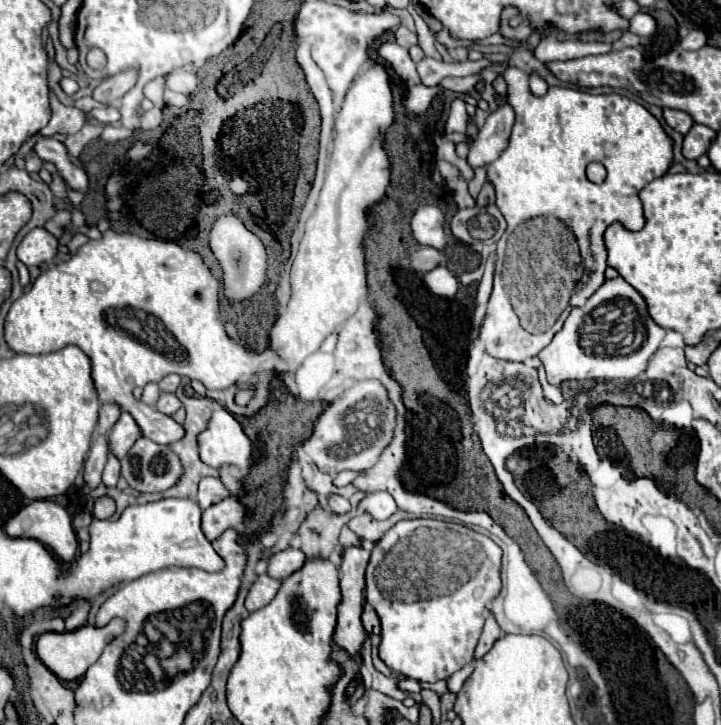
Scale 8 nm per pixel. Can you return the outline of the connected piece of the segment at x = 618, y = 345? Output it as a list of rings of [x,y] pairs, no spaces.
[[[621,277],[605,281],[583,307],[573,307],[561,331],[555,333],[551,343],[541,349],[539,357],[545,365],[547,381],[555,387],[565,381],[585,379],[621,379],[633,381],[647,367],[653,353],[661,347],[665,331],[651,321],[647,305],[627,281]]]

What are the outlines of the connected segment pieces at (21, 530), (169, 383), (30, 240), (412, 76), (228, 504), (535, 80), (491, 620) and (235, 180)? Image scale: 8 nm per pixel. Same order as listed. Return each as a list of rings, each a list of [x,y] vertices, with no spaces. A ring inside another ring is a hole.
[[[33,501],[27,507],[23,507],[17,515],[14,515],[6,524],[5,531],[9,537],[31,537],[41,541],[43,545],[51,547],[53,553],[64,563],[73,562],[77,554],[77,537],[71,525],[69,513],[57,505],[55,501]]]
[[[167,375],[163,381],[159,381],[159,389],[165,391],[165,393],[175,393],[179,383],[181,383],[179,375]]]
[[[43,227],[29,231],[17,247],[17,257],[27,267],[51,263],[55,255],[57,255],[57,239],[51,233],[47,233]]]
[[[385,41],[385,43],[379,45],[377,53],[379,53],[379,57],[383,57],[393,67],[395,75],[401,75],[401,79],[407,85],[419,85],[419,77],[417,77],[417,71],[415,71],[415,63],[411,61],[407,49],[399,47],[397,43]]]
[[[227,497],[203,511],[201,531],[209,541],[213,541],[225,529],[241,527],[243,521],[245,521],[245,507],[235,497]]]
[[[531,73],[529,75],[529,91],[535,95],[535,97],[541,97],[541,95],[545,95],[547,93],[547,81],[541,77],[541,75],[537,75],[537,73]]]
[[[489,615],[487,621],[485,621],[485,627],[483,627],[479,645],[477,645],[477,649],[475,649],[475,659],[481,659],[481,657],[493,647],[493,643],[495,643],[499,637],[501,637],[501,629],[499,629],[495,617]]]
[[[233,175],[233,177],[229,177],[227,181],[229,181],[229,187],[231,187],[231,191],[233,191],[235,195],[245,195],[247,189],[249,189],[249,183],[247,183],[245,179],[241,179],[239,175]]]

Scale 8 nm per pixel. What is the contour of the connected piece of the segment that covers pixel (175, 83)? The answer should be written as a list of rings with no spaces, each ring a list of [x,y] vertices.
[[[173,71],[167,81],[165,81],[165,87],[167,89],[173,89],[173,91],[179,91],[179,93],[191,93],[199,87],[199,79],[193,75],[193,73],[185,73],[185,71]]]

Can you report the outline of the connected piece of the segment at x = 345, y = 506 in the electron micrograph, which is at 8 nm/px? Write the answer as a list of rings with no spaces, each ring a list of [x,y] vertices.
[[[331,495],[331,497],[329,497],[329,509],[331,509],[333,513],[337,513],[337,515],[343,515],[343,513],[351,511],[351,503],[345,501],[345,499],[339,497],[339,495]]]

